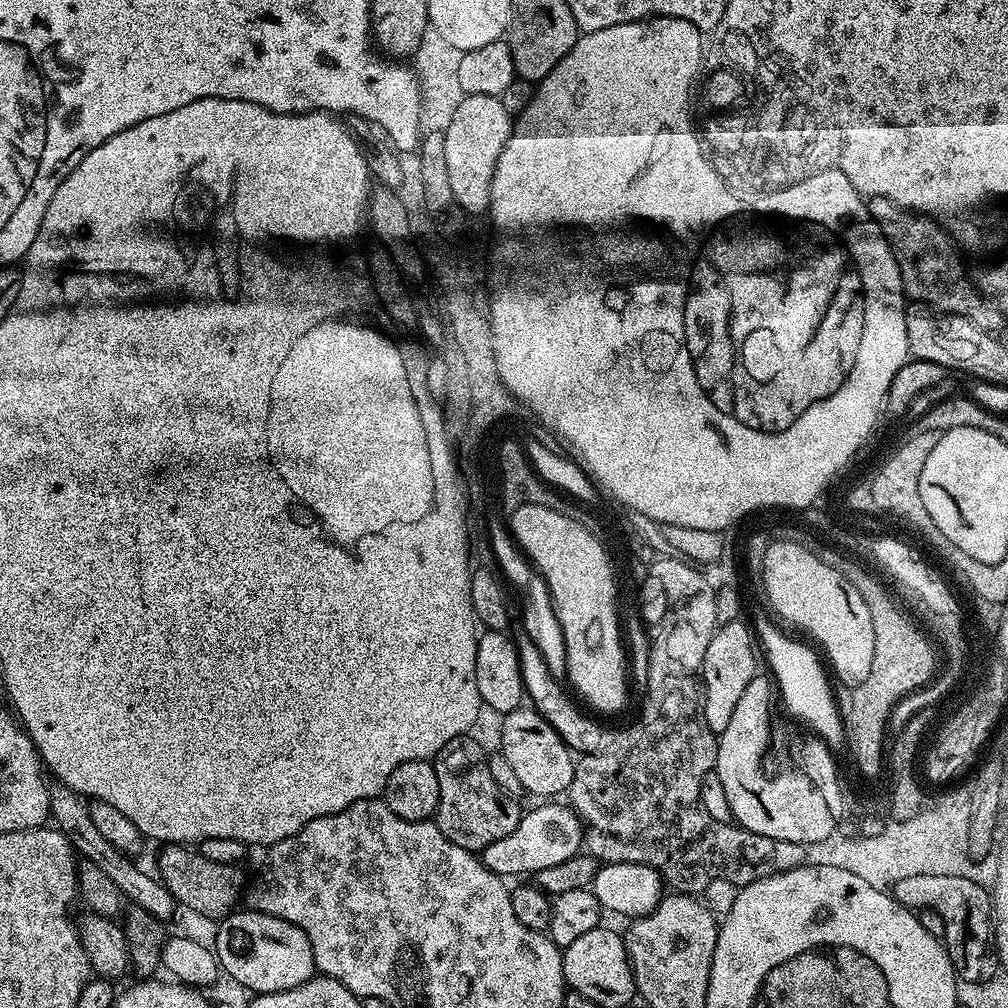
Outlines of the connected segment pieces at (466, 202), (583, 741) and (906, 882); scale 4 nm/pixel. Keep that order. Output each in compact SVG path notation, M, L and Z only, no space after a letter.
M470 94L462 98L462 102L455 111L454 118L443 130L446 138L446 174L450 177L450 187L454 189L454 198L458 206L463 208L469 217L476 216L479 212L487 213L492 207L490 186L494 178L494 166L498 166L498 158L506 146L512 133L514 118L506 114L499 96L490 94Z
M517 630L511 633L511 638L518 650L518 666L522 670L522 686L527 703L535 708L539 716L546 718L546 722L550 722L552 729L562 737L571 751L592 755L602 754L602 750L610 750L618 739L618 732L612 728L603 728L598 721L587 716L587 711L584 713L576 709L577 701L568 697L569 689L563 688L561 678L550 672L542 652L531 640L530 634Z
M923 874L906 878L890 888L892 899L909 910L934 910L944 923L943 943L957 977L965 985L982 984L998 976L996 919L992 917L992 894L987 887L957 875Z

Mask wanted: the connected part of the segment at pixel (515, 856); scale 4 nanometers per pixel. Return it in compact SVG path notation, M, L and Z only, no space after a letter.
M540 802L537 808L532 808L523 813L518 822L518 826L514 826L514 830L510 830L510 834L506 834L506 838L498 838L498 842L490 842L490 846L486 846L482 853L484 864L494 874L505 878L511 876L524 876L520 878L531 877L538 870L546 870L546 866L558 866L558 862L566 862L566 858L577 855L581 851L584 843L584 824L579 816L572 811L571 807L564 808L560 802Z

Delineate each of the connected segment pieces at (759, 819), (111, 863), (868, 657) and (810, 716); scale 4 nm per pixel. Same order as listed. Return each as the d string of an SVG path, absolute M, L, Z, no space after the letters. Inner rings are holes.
M757 674L750 686L746 686L726 730L718 733L714 771L722 782L722 790L726 790L732 820L743 831L766 838L786 838L786 842L802 845L820 842L835 830L836 824L833 808L824 804L824 792L828 788L808 784L808 772L796 772L796 776L784 776L784 780L764 780L760 776L760 752L764 752L764 740L774 731L772 712L768 709L774 688L765 676Z
M59 782L49 783L48 793L50 794L51 819L54 821L55 827L66 834L66 838L72 844L73 849L83 859L94 862L94 866L98 866L98 870L102 870L102 874L108 875L114 882L114 886L118 886L118 890L123 894L125 901L154 914L154 918L165 922L171 921L178 907L176 899L167 892L155 875L147 876L142 869L135 868L131 864L133 861L127 855L112 846L110 842L106 842L106 839L98 834L97 827L90 819L85 797L79 796L77 792L70 791L67 786Z
M773 540L765 550L762 564L762 592L772 603L771 611L788 624L801 628L824 647L823 655L836 671L835 679L841 685L855 686L870 674L874 659L874 625L870 623L870 610L862 602L862 594L850 586L840 570L826 566L809 552L807 546L788 540Z
M765 611L758 613L752 628L761 648L763 657L772 670L779 695L782 694L787 710L796 718L809 724L809 728L819 739L833 750L843 749L847 741L846 722L840 715L835 693L828 680L829 673L819 656L806 644L784 634ZM820 660L821 662L820 662ZM824 668L825 670L824 670Z

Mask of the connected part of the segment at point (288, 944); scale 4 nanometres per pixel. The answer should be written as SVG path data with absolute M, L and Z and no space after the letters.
M236 910L219 921L214 951L228 980L236 980L249 993L281 992L312 979L316 963L310 942L298 926L277 916Z

